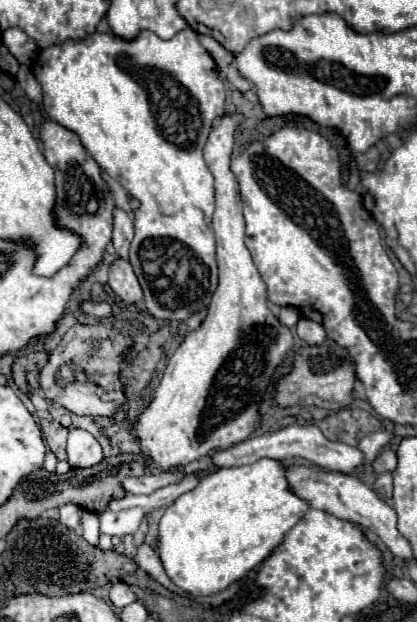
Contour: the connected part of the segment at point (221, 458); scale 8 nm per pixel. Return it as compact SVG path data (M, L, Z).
M294 424L294 426L288 426L288 428L282 428L278 432L270 432L270 434L264 434L264 436L254 436L254 438L248 438L232 448L226 448L226 450L218 450L212 454L212 460L216 466L244 466L244 464L252 464L252 462L258 462L262 458L274 458L274 460L286 460L286 458L302 458L302 460L308 460L320 468L326 468L326 470L332 470L332 472L342 472L342 474L352 474L356 472L362 462L364 462L364 454L360 448L356 446L348 446L348 444L342 444L342 442L330 442L318 426L314 424Z

